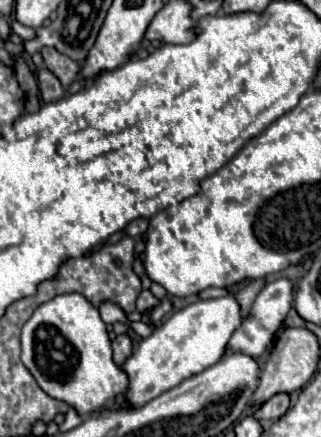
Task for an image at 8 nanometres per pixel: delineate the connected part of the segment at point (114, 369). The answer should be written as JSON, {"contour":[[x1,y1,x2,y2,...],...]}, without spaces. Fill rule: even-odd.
{"contour":[[58,294,40,304,22,328,22,364,36,378,38,386,52,398,64,400,80,414,104,408,128,388,126,374,112,360,112,346,98,308,82,294]]}

